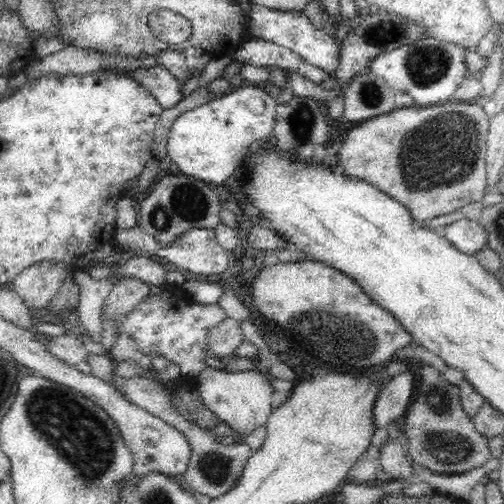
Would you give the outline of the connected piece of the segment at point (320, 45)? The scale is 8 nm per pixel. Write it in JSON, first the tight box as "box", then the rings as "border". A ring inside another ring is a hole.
{"box":[247,6,340,78],"border":[[[259,6],[257,9],[247,11],[247,40],[250,38],[264,39],[277,45],[285,46],[294,52],[302,61],[322,71],[327,78],[333,78],[340,65],[339,41],[330,37],[331,29],[315,29],[303,12],[280,12]]]}

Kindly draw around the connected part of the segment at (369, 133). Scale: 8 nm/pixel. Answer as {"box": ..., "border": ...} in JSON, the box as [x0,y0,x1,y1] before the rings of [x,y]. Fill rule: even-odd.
{"box":[336,102,489,226],"border":[[[446,102],[428,108],[400,108],[376,116],[350,129],[338,148],[336,171],[344,178],[361,180],[402,205],[415,226],[430,218],[450,214],[475,202],[486,194],[485,150],[489,121],[483,109],[473,102]]]}

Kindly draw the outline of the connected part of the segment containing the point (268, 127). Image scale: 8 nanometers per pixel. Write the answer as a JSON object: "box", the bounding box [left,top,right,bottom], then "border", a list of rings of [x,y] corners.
{"box":[167,85,277,185],"border":[[[261,85],[234,86],[225,95],[214,96],[208,103],[182,113],[174,120],[167,154],[178,165],[179,174],[190,175],[210,185],[224,184],[244,165],[252,146],[271,142],[277,103]]]}

